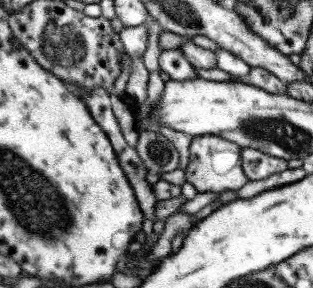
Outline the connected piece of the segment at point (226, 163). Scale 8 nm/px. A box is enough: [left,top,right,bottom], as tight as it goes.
[184,134,250,193]

